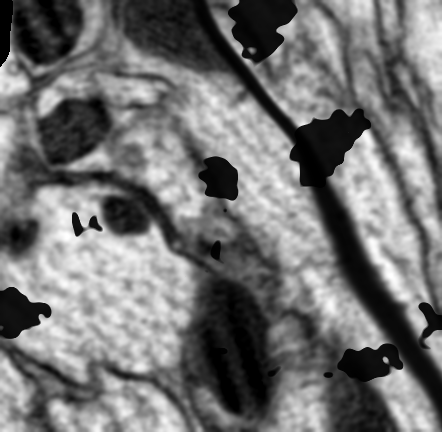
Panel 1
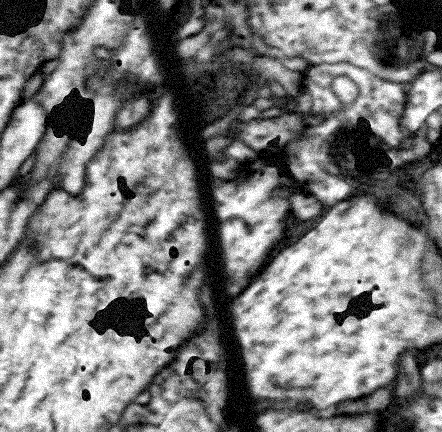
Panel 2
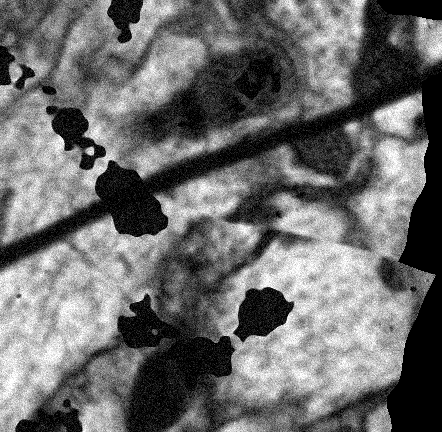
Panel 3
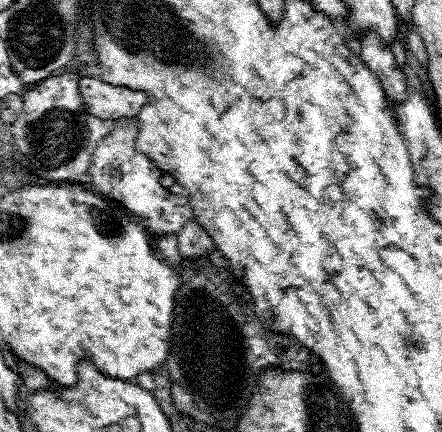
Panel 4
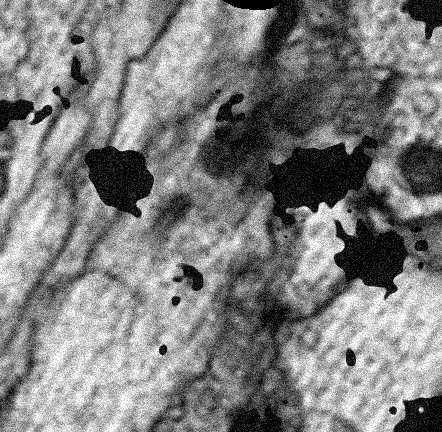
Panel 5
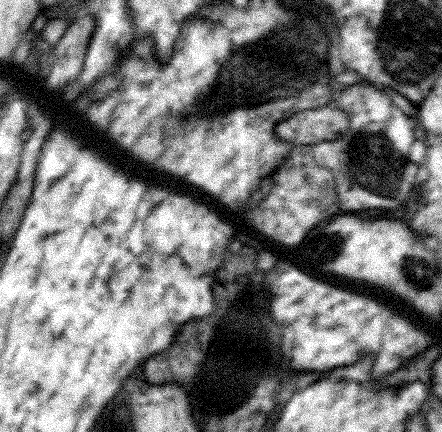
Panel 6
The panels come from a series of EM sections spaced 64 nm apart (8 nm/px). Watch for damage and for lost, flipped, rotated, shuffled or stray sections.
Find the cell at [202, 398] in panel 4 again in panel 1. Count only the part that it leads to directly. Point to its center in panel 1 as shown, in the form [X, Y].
[236, 352]

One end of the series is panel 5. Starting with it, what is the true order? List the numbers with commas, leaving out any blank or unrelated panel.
5, 2, 3, 6, 1, 4

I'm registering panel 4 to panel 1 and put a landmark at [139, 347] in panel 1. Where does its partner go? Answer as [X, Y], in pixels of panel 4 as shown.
[126, 351]

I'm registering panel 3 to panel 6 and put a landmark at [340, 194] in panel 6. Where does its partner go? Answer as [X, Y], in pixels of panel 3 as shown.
[283, 170]

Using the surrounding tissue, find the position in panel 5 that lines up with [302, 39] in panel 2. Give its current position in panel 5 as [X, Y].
[391, 52]

